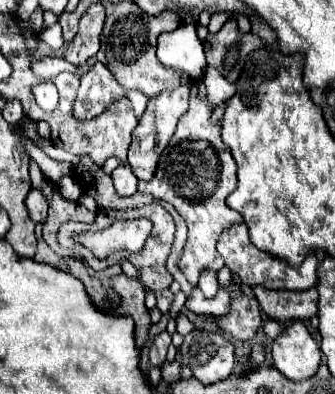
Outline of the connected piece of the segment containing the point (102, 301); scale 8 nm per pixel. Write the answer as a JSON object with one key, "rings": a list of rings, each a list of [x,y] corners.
{"rings":[[[63,259],[63,265],[65,265],[65,271],[75,275],[77,279],[81,279],[81,283],[85,285],[85,291],[91,299],[91,303],[101,311],[101,313],[107,313],[107,315],[131,315],[133,321],[135,321],[135,345],[137,349],[141,349],[145,345],[145,339],[147,339],[147,331],[151,327],[151,321],[149,321],[149,311],[145,307],[145,289],[141,287],[139,281],[135,279],[129,279],[127,275],[117,275],[117,277],[109,277],[109,279],[93,279],[89,273],[87,273],[87,267],[79,261],[79,259]]]}

